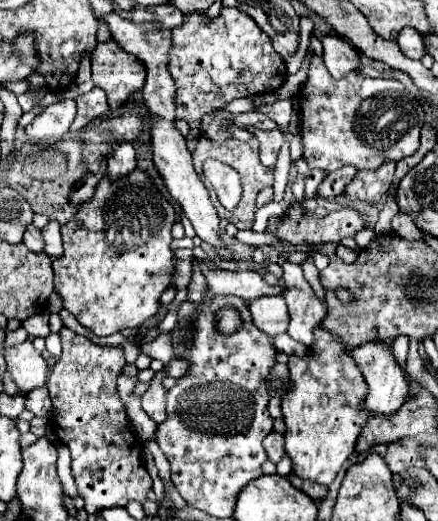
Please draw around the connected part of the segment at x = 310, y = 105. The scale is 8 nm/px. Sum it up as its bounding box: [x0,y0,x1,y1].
[300,55,422,173]

